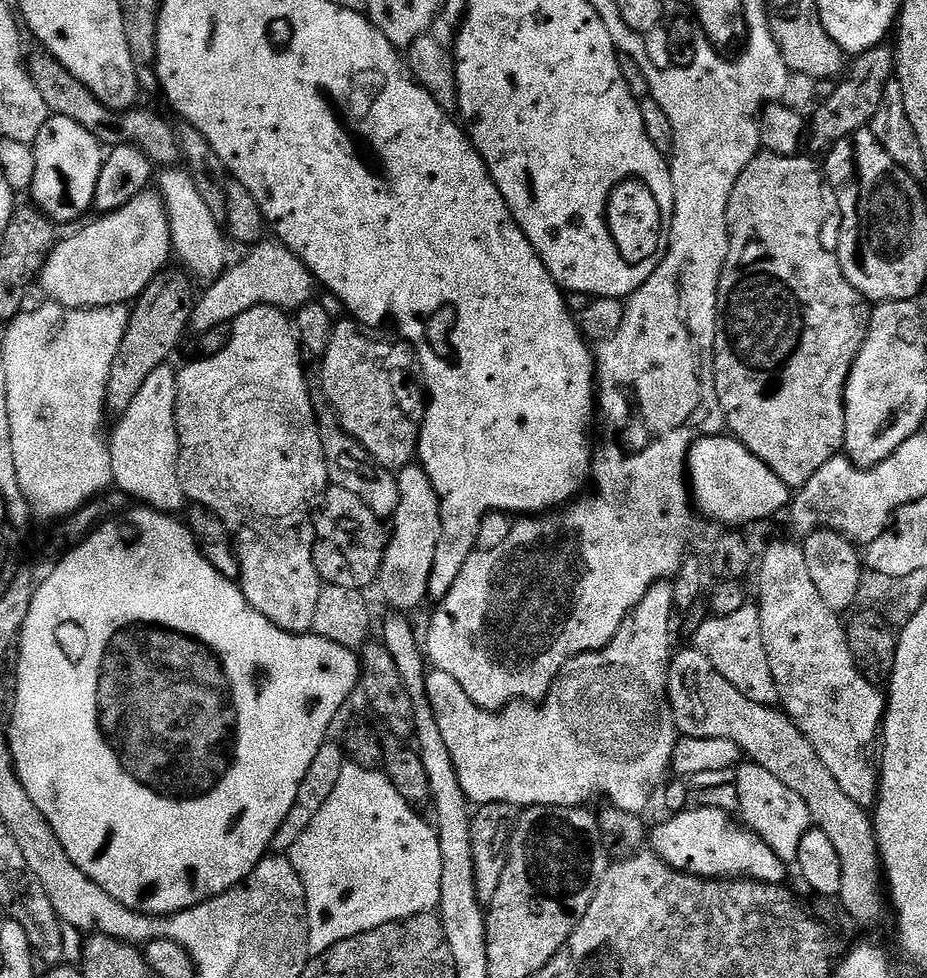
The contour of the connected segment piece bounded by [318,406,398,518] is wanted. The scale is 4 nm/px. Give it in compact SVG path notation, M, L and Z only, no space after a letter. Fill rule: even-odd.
M324 406L319 409L318 423L322 438L322 454L326 458L326 470L333 488L350 490L350 494L362 498L370 510L381 518L391 518L398 510L398 482L397 473L384 468L355 438L338 422L335 412Z

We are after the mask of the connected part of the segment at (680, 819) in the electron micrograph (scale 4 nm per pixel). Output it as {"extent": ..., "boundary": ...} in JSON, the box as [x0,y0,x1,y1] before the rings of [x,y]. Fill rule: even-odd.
{"extent":[650,806,786,884],"boundary":[[[692,806],[667,818],[669,820],[665,824],[658,825],[653,832],[651,829],[650,848],[671,868],[710,880],[747,878],[761,880],[764,884],[785,883],[786,864],[782,858],[762,837],[757,836],[743,823],[737,822],[729,813]],[[732,820],[735,820],[736,824]]]}

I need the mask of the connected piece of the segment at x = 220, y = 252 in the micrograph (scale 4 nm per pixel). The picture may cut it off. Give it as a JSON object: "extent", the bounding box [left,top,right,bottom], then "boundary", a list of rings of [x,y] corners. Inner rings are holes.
{"extent":[158,169,228,282],"boundary":[[[165,169],[159,174],[158,191],[167,207],[173,253],[190,268],[189,273],[193,277],[198,276],[204,282],[216,280],[228,266],[224,244],[226,236],[221,223],[214,218],[214,214],[203,201],[202,194],[194,185],[192,176],[185,169]]]}

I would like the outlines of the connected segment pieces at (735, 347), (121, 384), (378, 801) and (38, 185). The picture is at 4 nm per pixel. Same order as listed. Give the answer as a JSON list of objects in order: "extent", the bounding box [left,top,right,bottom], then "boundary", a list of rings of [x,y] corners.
[{"extent":[712,151,869,490],"boundary":[[[761,151],[742,170],[738,182],[734,182],[734,190],[728,203],[728,253],[724,269],[718,282],[718,306],[716,307],[716,351],[712,358],[712,371],[716,374],[716,393],[718,402],[724,411],[724,423],[727,431],[750,450],[790,490],[799,490],[826,466],[835,456],[844,452],[846,438],[846,410],[844,409],[844,391],[850,370],[854,366],[854,358],[858,358],[858,350],[862,350],[862,342],[868,333],[869,305],[863,296],[850,286],[846,274],[842,274],[840,259],[831,247],[824,245],[824,192],[826,196],[826,177],[819,163],[811,160],[811,155],[775,156],[772,152]]]},{"extent":[109,270,194,413],"boundary":[[[165,270],[155,276],[147,290],[131,305],[126,334],[122,338],[122,346],[118,346],[118,358],[114,358],[114,366],[110,366],[109,413],[122,413],[126,406],[130,406],[130,402],[134,402],[138,390],[142,390],[146,383],[146,378],[150,378],[154,370],[165,367],[171,361],[168,359],[175,354],[180,339],[181,344],[185,339],[184,331],[189,331],[194,307],[193,281],[184,272],[185,277],[180,272],[172,271]]]},{"extent":[286,763,442,957],"boundary":[[[345,763],[326,806],[318,810],[306,834],[302,834],[286,853],[306,890],[308,951],[313,957],[321,956],[338,942],[354,938],[366,930],[439,909],[442,850],[435,838],[420,840],[416,833],[420,824],[412,812],[415,811],[409,810],[403,800],[394,798],[392,783],[383,771]]]},{"extent":[30,115,106,226],"boundary":[[[49,115],[46,126],[42,126],[34,147],[36,166],[30,196],[31,199],[36,199],[33,200],[35,207],[46,213],[49,220],[60,226],[86,215],[88,211],[91,213],[96,202],[98,174],[106,159],[105,149],[100,141],[94,138],[94,134],[90,134],[90,130],[82,130],[82,126],[78,126],[78,122],[70,122],[70,118]]]}]

